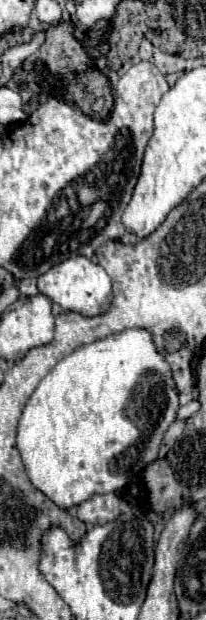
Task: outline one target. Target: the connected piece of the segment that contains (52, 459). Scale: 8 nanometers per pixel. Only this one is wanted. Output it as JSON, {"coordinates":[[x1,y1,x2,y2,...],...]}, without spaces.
{"coordinates":[[125,329,79,347,49,371,23,409,17,431,17,449,31,483,57,507,69,509,87,501,91,495,123,489,133,473,141,473,153,463,163,433,175,421,177,409,179,397,171,369,157,353,151,333,145,329]]}

